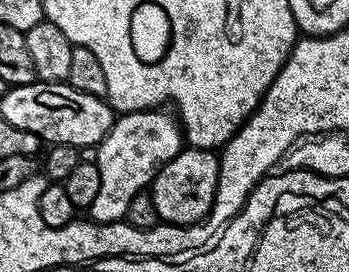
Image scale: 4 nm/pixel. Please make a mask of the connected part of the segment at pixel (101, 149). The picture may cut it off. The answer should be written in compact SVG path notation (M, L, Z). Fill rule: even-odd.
M146 108L140 112L124 112L116 119L109 134L97 145L93 156L93 163L101 170L101 187L97 198L93 198L89 209L89 216L94 223L112 224L126 217L129 202L133 202L135 195L144 191L154 181L155 175L185 147L183 129L176 117L170 111L159 108Z

